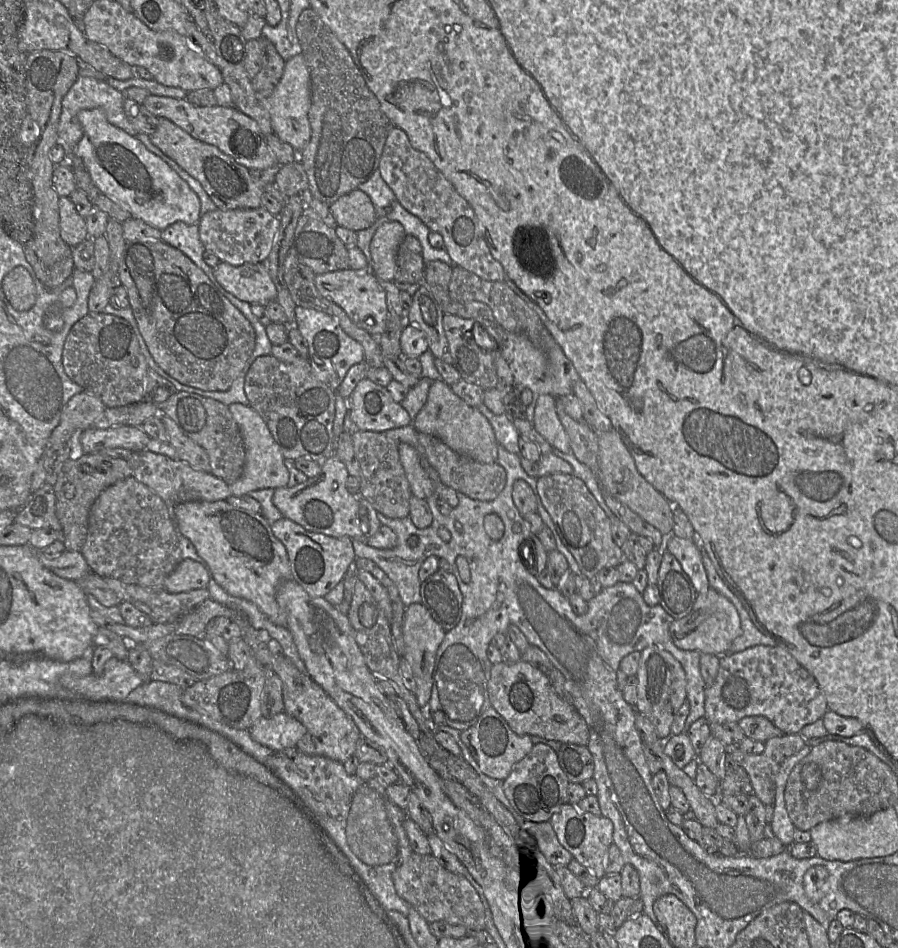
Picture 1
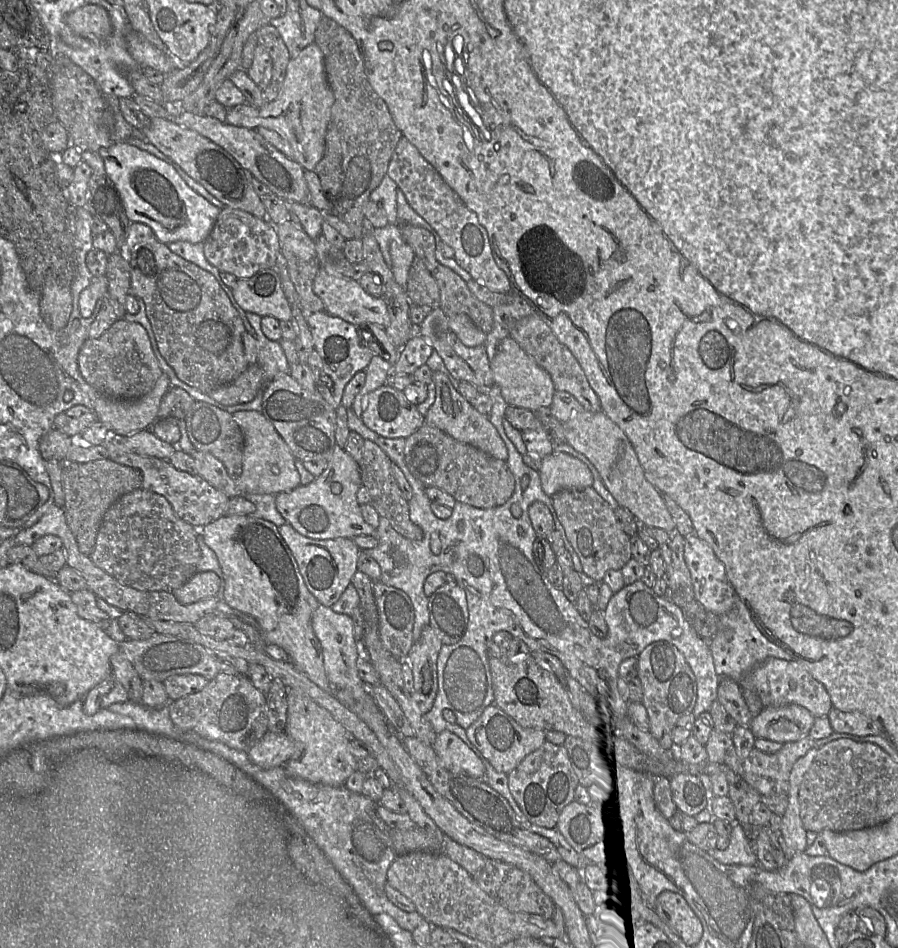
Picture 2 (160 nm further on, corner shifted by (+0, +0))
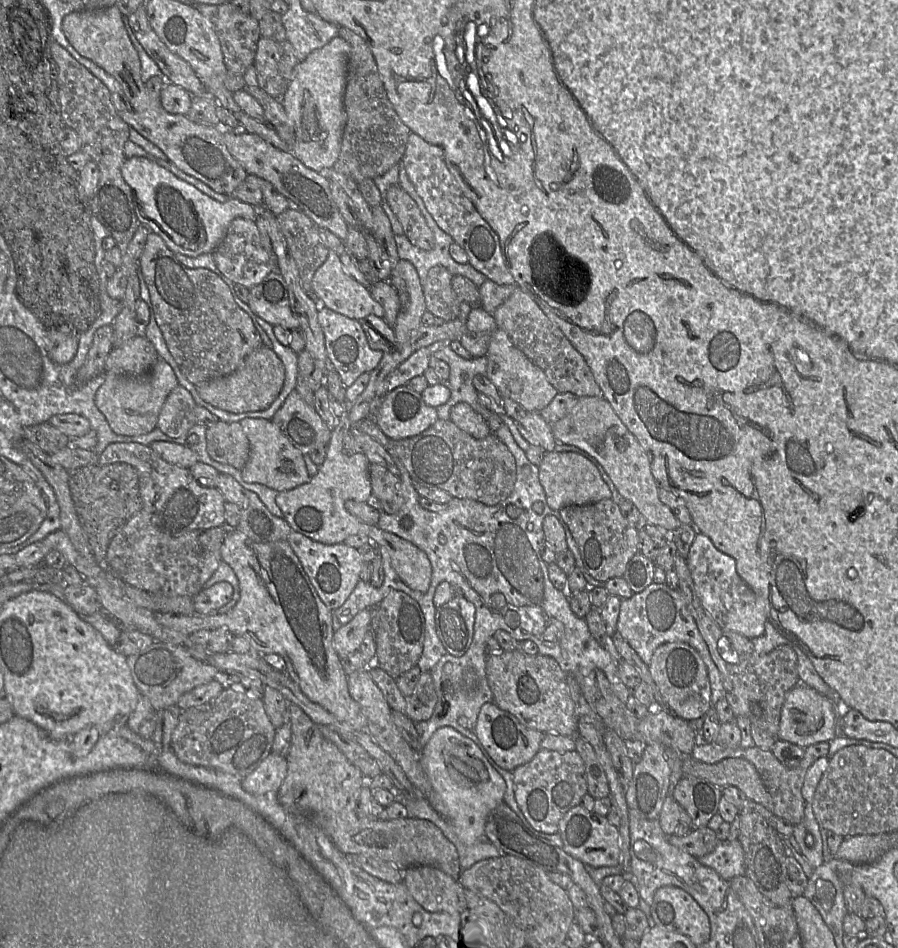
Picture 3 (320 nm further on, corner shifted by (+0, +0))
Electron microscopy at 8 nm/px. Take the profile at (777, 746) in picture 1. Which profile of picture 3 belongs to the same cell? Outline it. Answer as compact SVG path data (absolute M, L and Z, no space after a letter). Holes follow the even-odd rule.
M819 742L805 748L804 757L800 765L796 768L784 766L769 750L763 750L757 746L746 749L739 749L738 755L750 762L757 770L760 778L770 793L774 808L773 814L792 825L799 824L804 818L804 799L802 787L809 767L819 758L825 757L829 752L828 742Z

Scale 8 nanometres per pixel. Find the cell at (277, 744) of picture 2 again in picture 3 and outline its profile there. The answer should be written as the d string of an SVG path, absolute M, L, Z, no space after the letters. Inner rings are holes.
M272 751L253 772L242 779L242 788L254 795L278 793L287 767L286 757Z

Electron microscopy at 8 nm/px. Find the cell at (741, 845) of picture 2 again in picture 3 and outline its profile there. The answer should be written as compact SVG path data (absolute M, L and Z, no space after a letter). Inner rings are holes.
M738 839L718 841L711 853L697 859L702 865L715 870L724 880L745 875L744 851Z

